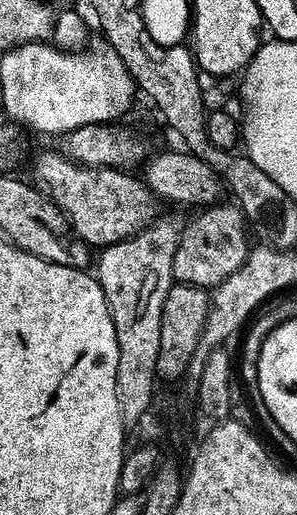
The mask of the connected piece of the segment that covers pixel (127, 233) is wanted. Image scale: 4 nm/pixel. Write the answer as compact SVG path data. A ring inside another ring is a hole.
M40 152L33 158L30 180L33 185L42 185L85 244L103 250L110 244L132 239L157 219L157 198L139 175L118 168L91 168L56 152Z

